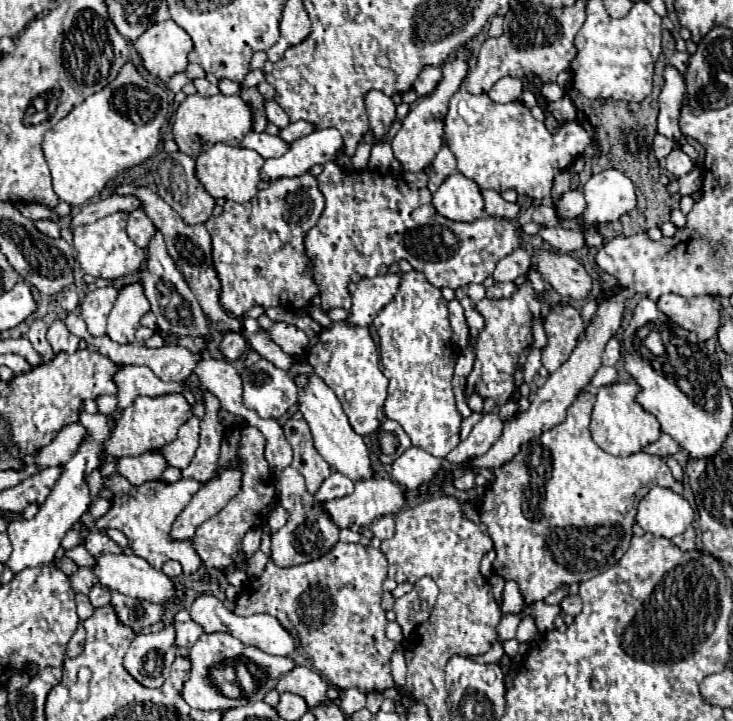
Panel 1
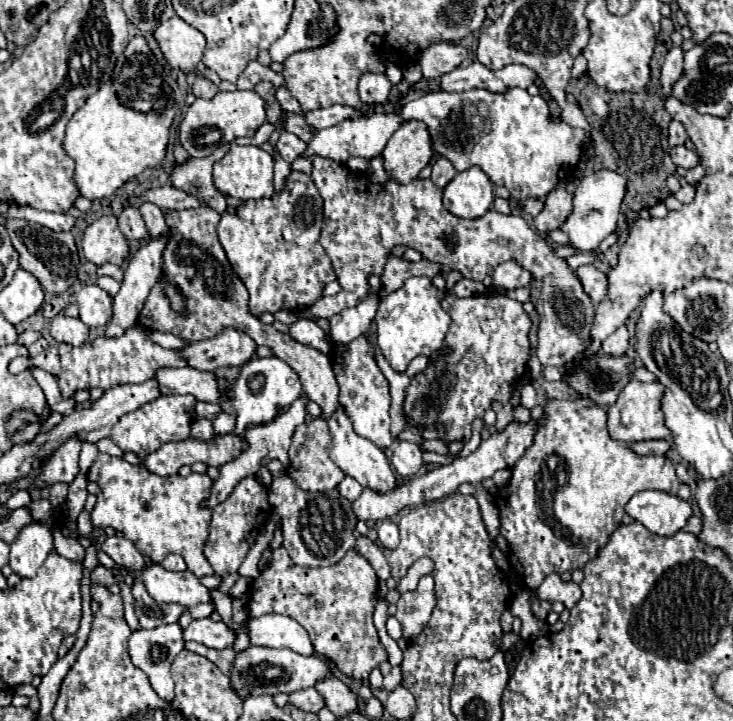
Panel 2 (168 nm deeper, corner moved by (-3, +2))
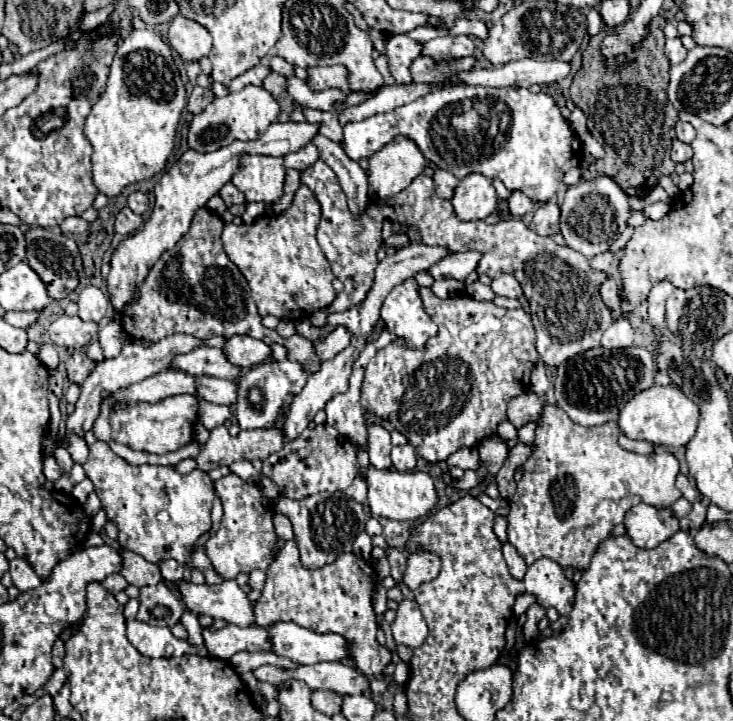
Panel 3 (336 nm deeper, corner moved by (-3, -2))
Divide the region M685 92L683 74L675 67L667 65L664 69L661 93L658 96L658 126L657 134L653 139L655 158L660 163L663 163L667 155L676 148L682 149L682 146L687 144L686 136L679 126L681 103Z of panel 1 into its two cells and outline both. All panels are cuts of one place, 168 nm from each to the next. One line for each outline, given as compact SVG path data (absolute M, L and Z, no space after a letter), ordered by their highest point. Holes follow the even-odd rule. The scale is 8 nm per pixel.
M667 65L664 69L661 93L658 96L657 134L672 138L678 149L682 149L682 146L687 144L686 136L679 126L681 103L685 92L686 85L683 74L679 73L675 67Z
M656 134L653 139L653 151L658 162L663 163L664 159L676 149L676 142L672 138Z

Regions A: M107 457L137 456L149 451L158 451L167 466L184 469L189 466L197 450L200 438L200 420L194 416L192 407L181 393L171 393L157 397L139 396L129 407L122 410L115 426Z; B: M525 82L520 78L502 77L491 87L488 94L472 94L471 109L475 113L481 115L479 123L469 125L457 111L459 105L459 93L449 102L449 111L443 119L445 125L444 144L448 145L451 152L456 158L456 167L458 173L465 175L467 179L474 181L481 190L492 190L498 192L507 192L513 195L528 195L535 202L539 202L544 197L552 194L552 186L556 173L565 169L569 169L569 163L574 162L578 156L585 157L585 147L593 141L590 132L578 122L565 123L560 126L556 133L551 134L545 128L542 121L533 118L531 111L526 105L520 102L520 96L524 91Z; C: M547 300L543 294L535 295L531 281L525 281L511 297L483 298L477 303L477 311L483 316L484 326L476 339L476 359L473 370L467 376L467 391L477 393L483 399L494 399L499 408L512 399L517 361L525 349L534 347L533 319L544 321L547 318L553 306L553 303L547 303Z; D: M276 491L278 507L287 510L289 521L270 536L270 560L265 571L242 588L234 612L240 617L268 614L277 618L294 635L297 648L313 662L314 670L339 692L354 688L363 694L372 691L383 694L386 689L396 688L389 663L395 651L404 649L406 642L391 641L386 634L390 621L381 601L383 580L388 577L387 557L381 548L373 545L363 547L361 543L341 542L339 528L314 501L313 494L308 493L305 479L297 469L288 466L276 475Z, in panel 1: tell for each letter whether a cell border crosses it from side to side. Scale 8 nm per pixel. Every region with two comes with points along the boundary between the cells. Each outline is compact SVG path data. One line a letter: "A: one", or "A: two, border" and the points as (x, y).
A: two, border (194, 416), (191, 416), (178, 429), (173, 440), (156, 450)
B: two, border (488, 94), (493, 101), (499, 103), (518, 100)
C: one
D: two, border (339, 540), (325, 554), (312, 560), (284, 567), (278, 566), (272, 560), (269, 560)

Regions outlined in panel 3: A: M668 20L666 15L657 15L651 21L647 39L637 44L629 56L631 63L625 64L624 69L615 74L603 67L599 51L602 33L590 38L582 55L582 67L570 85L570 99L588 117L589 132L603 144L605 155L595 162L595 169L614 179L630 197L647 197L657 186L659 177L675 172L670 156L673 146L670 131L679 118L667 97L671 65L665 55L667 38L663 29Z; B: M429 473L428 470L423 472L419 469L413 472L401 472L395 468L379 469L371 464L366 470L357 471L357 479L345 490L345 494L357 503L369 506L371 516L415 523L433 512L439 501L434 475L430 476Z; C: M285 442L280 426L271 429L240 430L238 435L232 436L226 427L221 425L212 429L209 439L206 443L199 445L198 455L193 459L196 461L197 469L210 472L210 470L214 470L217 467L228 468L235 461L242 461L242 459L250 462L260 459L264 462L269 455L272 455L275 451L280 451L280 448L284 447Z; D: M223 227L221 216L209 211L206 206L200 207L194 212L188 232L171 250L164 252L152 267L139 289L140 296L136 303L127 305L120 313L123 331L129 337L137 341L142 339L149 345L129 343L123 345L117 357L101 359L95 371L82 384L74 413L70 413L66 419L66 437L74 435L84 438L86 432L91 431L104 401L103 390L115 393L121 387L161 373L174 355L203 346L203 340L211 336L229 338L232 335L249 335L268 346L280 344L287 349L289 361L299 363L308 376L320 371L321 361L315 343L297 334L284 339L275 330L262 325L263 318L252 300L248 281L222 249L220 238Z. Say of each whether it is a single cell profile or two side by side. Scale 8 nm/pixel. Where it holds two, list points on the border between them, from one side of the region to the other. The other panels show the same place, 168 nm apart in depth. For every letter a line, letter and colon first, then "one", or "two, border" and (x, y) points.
A: one
B: two, border (357, 478), (366, 487), (366, 504)
C: one
D: two, border (202, 340), (189, 334), (178, 333), (149, 344)

